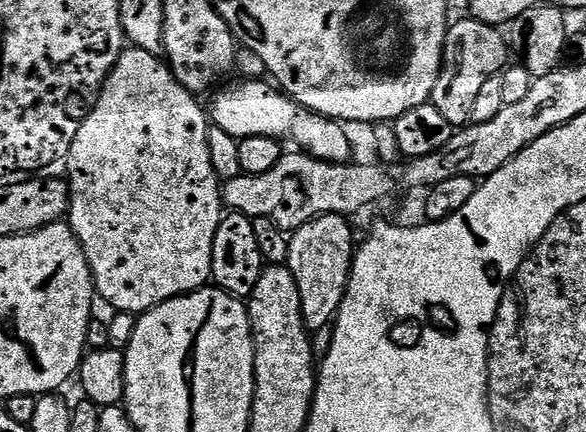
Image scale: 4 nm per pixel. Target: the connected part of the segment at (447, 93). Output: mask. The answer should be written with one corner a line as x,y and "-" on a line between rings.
474,16
466,17
460,22
452,21
447,27
441,68
429,99
453,128
462,128
471,122
473,103
477,101
485,80
494,74
502,74
509,62
509,42
504,31
502,34
498,25
480,22

